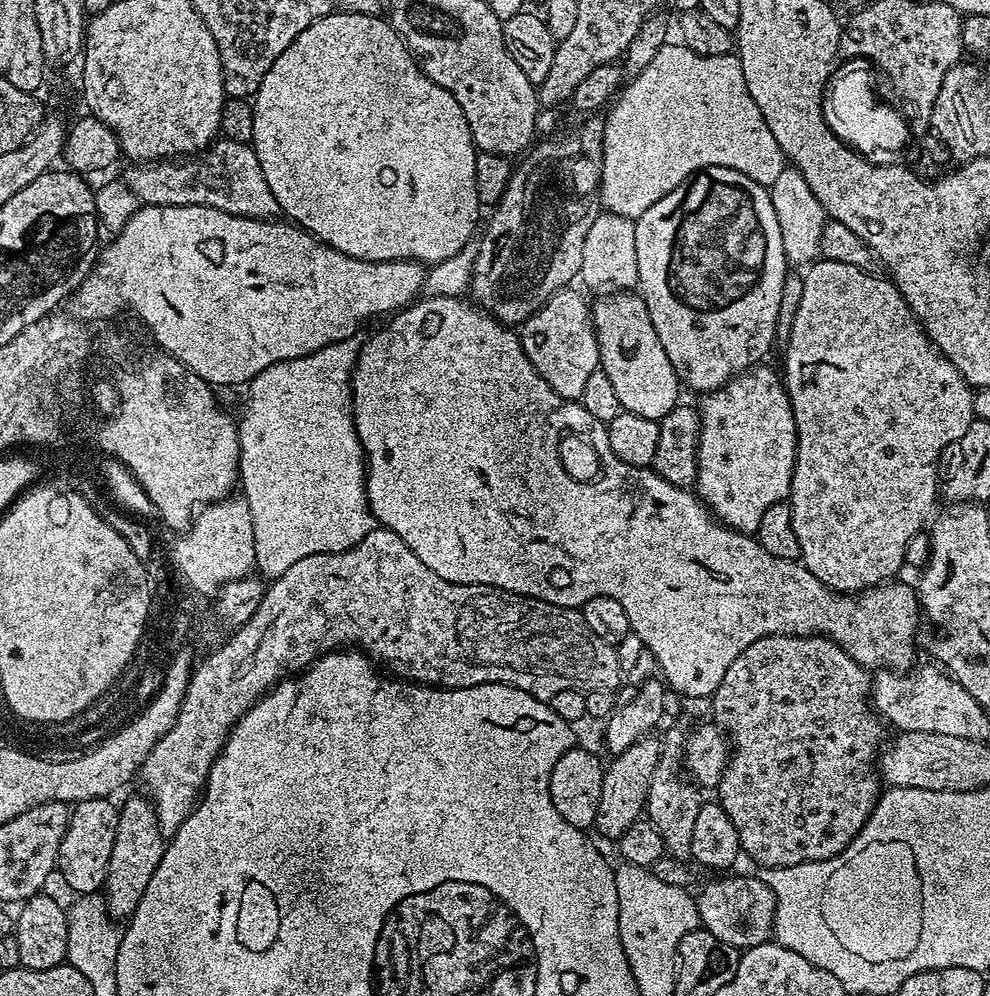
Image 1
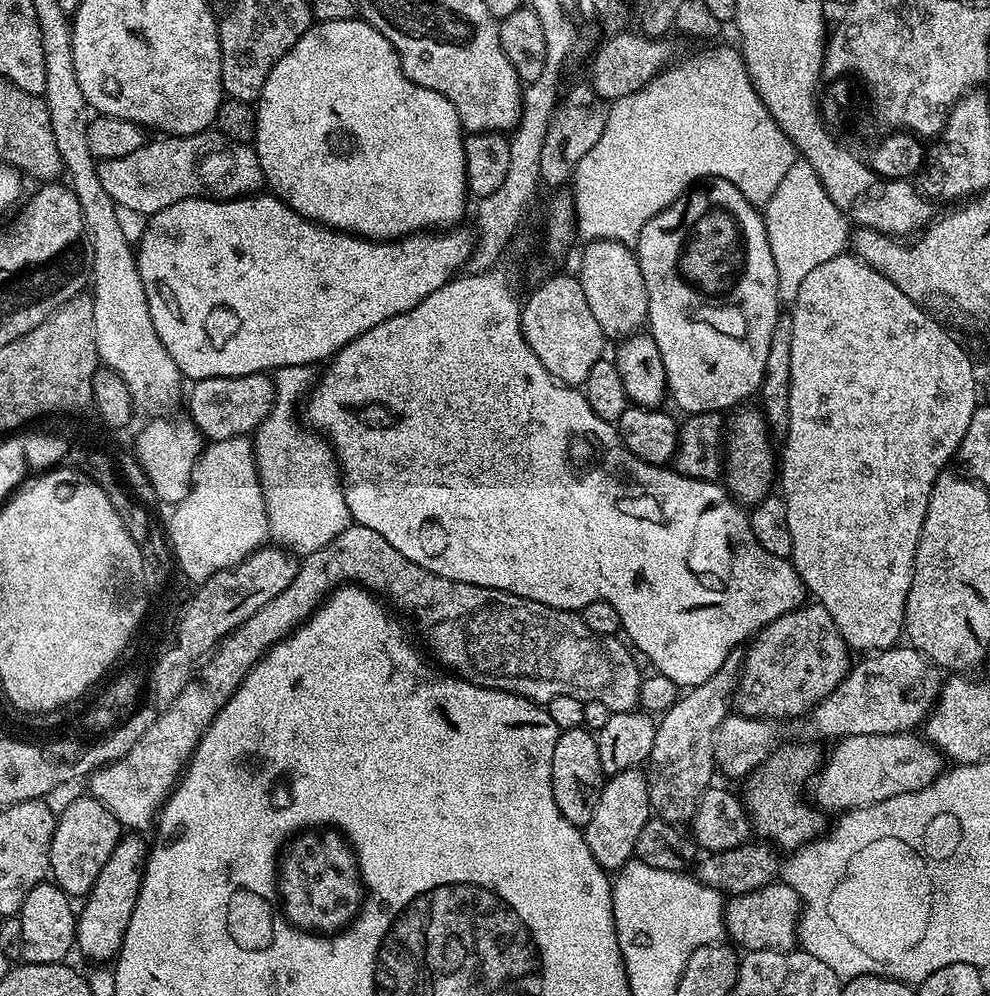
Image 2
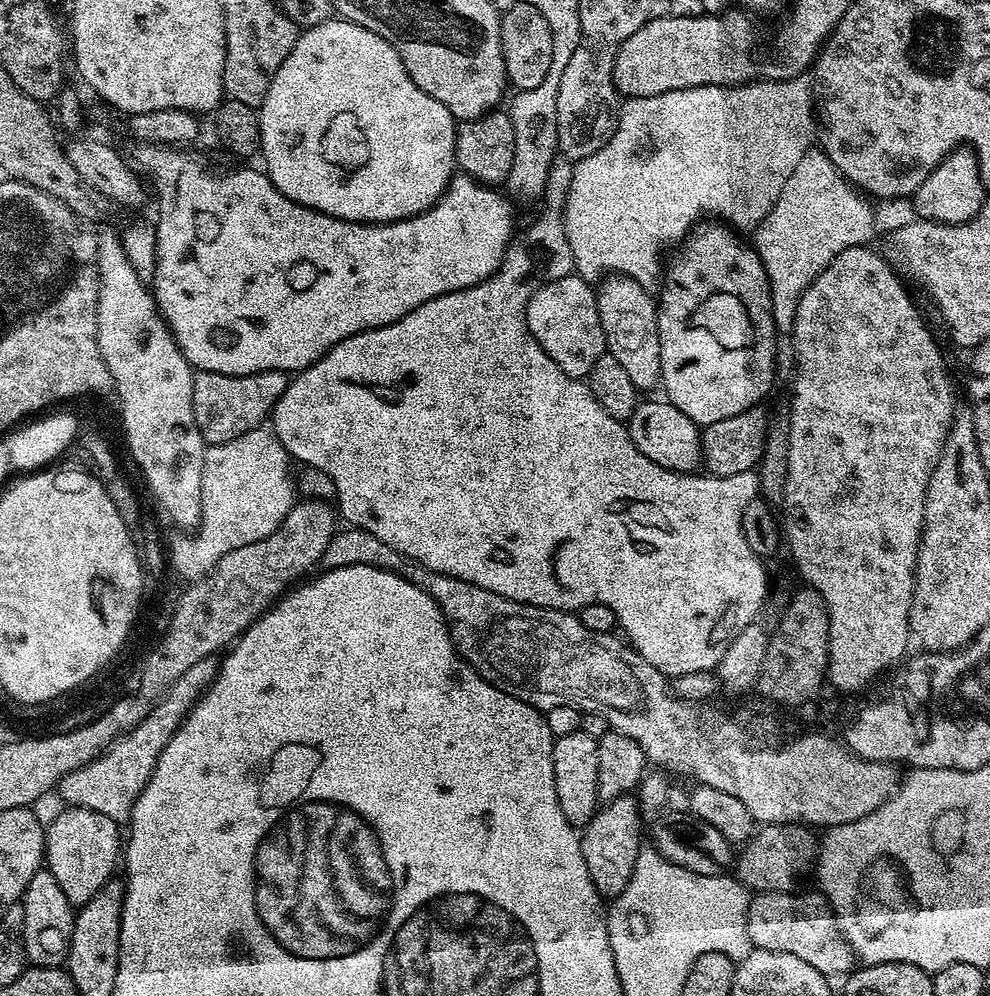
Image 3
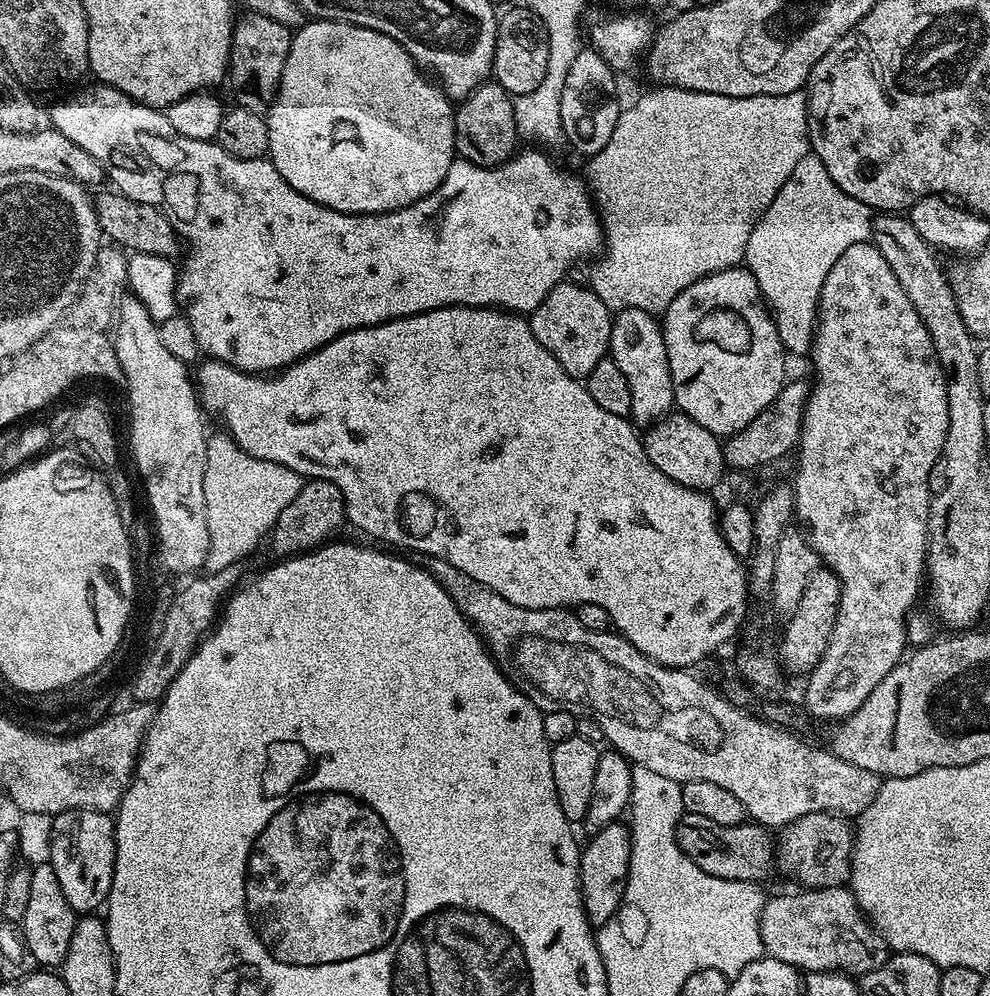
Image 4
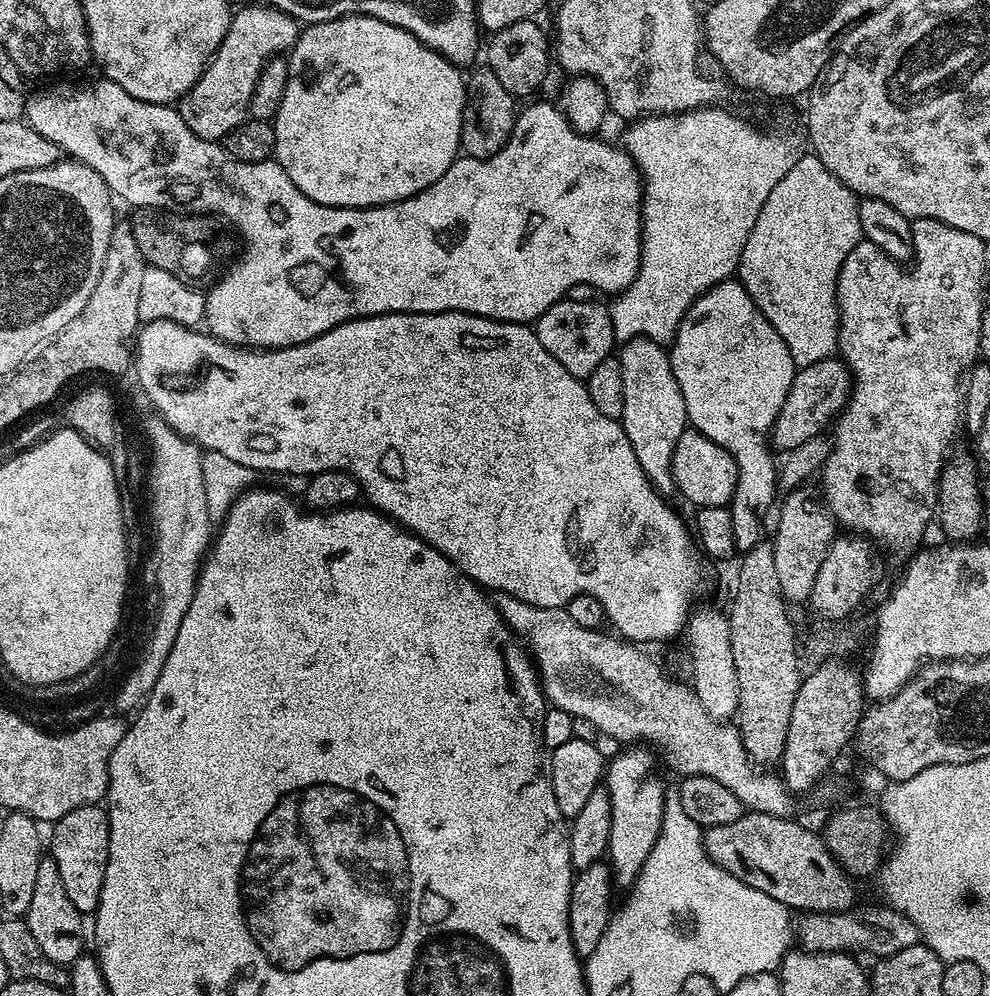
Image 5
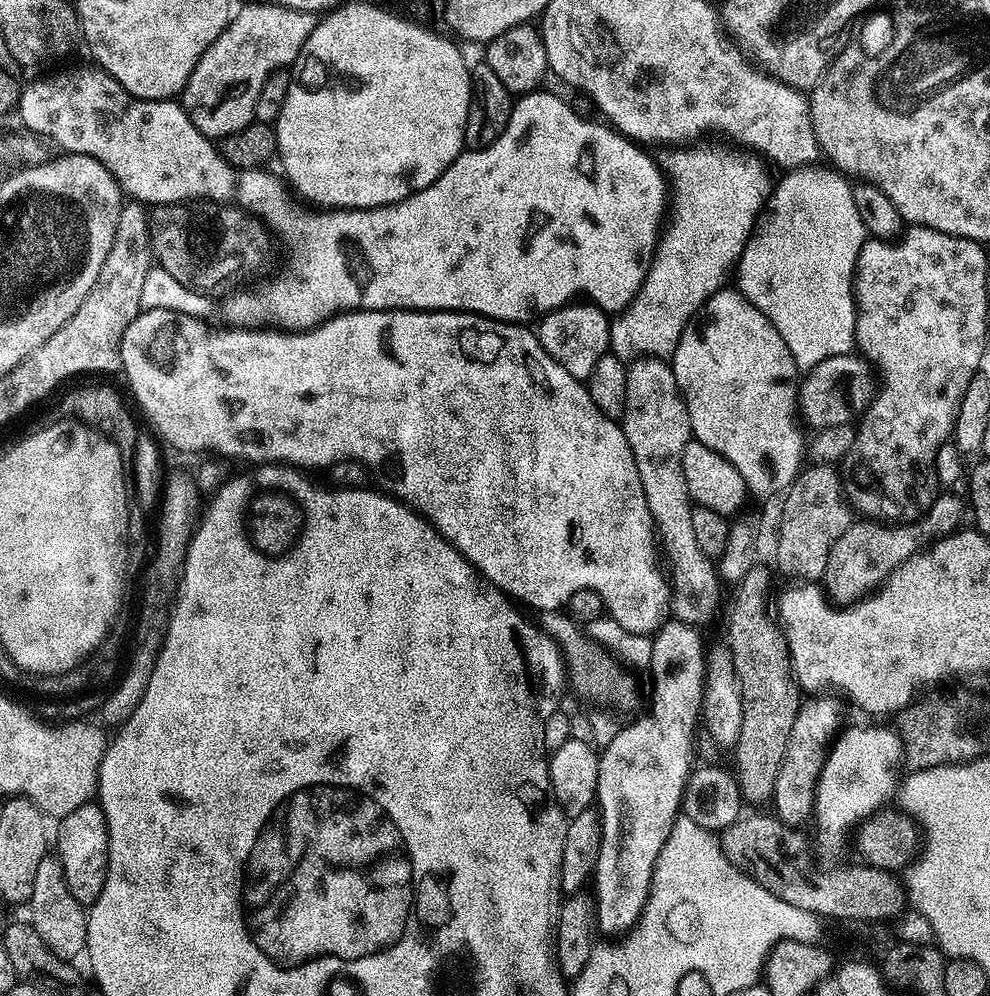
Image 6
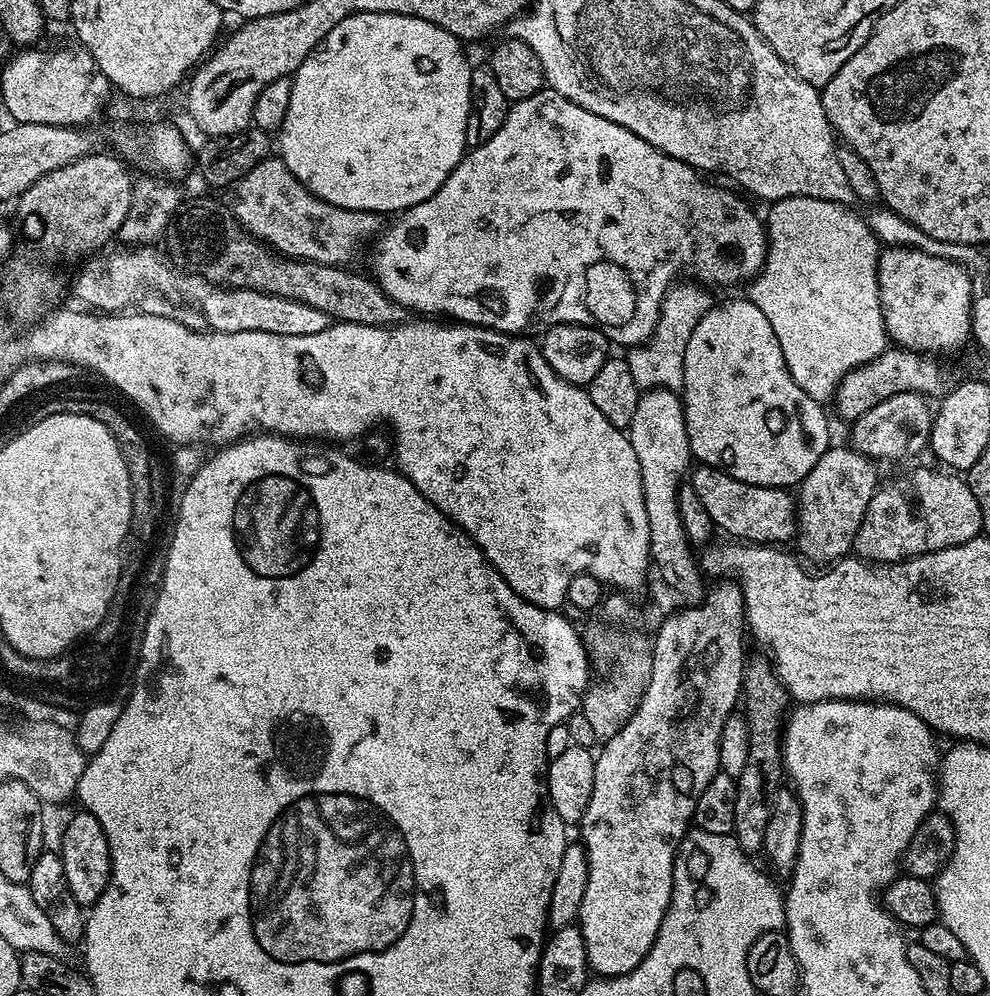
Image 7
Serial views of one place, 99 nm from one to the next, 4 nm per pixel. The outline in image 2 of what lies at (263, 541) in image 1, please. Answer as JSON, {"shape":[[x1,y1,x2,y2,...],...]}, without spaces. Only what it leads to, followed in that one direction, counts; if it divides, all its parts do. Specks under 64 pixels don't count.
{"shape":[[286,366,275,369,276,400,266,419,254,431,257,473,260,475,260,486,268,515,268,536,273,545,300,558,309,556,314,550,334,542,334,538,338,538,342,530,346,530,354,523,346,506,344,482,332,445,315,431,307,427,300,428,299,422,296,421,296,403,300,399,301,403,311,393,318,379,316,371,317,369,312,366]]}

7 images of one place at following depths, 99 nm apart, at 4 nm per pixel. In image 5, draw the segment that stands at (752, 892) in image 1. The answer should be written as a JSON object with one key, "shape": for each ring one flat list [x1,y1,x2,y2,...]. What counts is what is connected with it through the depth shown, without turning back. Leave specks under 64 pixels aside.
{"shape":[[872,904,869,908,853,907,846,912,810,912,801,915,798,920,798,944,806,952,846,952,861,954,872,948,876,958,893,956,906,946,921,943,920,931,910,918,898,910,887,906]]}

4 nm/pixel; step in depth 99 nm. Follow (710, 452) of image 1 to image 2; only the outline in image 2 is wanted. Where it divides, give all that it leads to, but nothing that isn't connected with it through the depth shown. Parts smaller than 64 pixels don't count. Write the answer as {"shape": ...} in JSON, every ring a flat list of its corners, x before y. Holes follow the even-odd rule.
{"shape":[[744,406,733,411,726,432,726,455,722,469,726,487,741,505,751,506,773,491,778,476,778,452,772,449,768,421,759,407],[741,411,741,412,740,412],[728,479,728,480,727,480]]}

